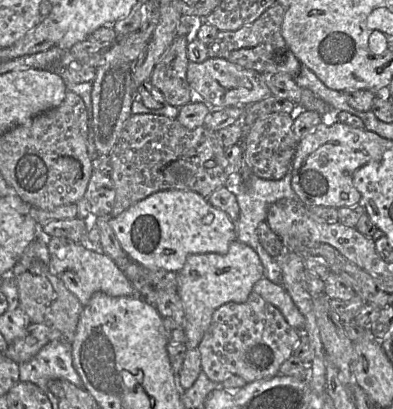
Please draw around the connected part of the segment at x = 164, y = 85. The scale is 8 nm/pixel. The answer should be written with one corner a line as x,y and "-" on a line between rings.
186,36
176,37
149,78
151,84
163,94
165,102
177,108
196,102
196,92
190,87
186,76
188,43

